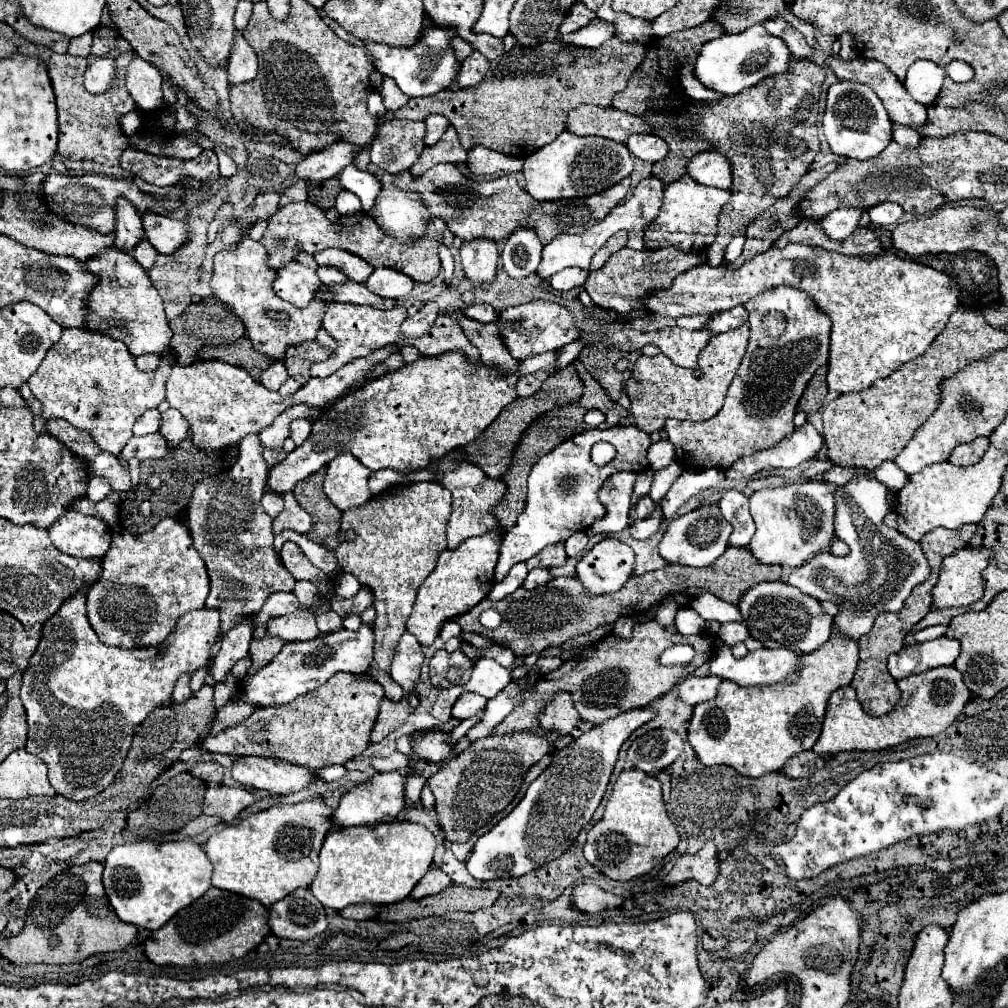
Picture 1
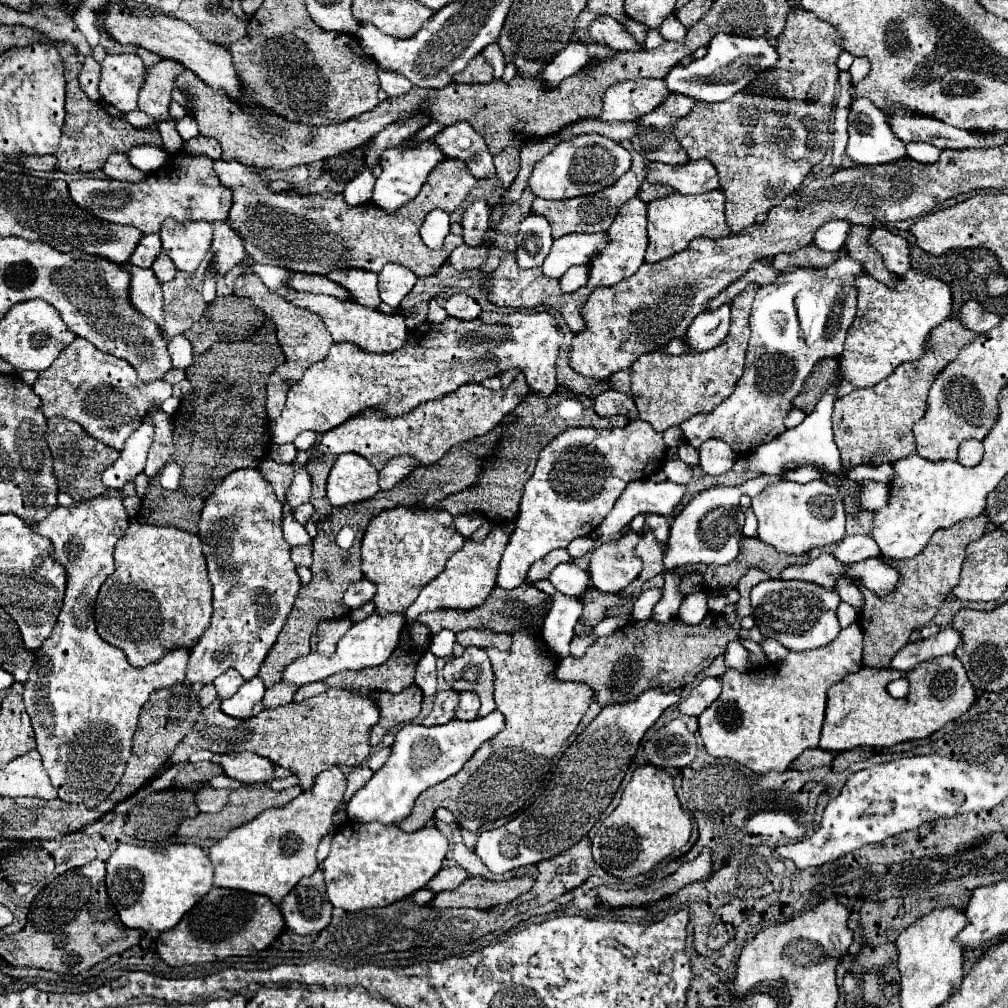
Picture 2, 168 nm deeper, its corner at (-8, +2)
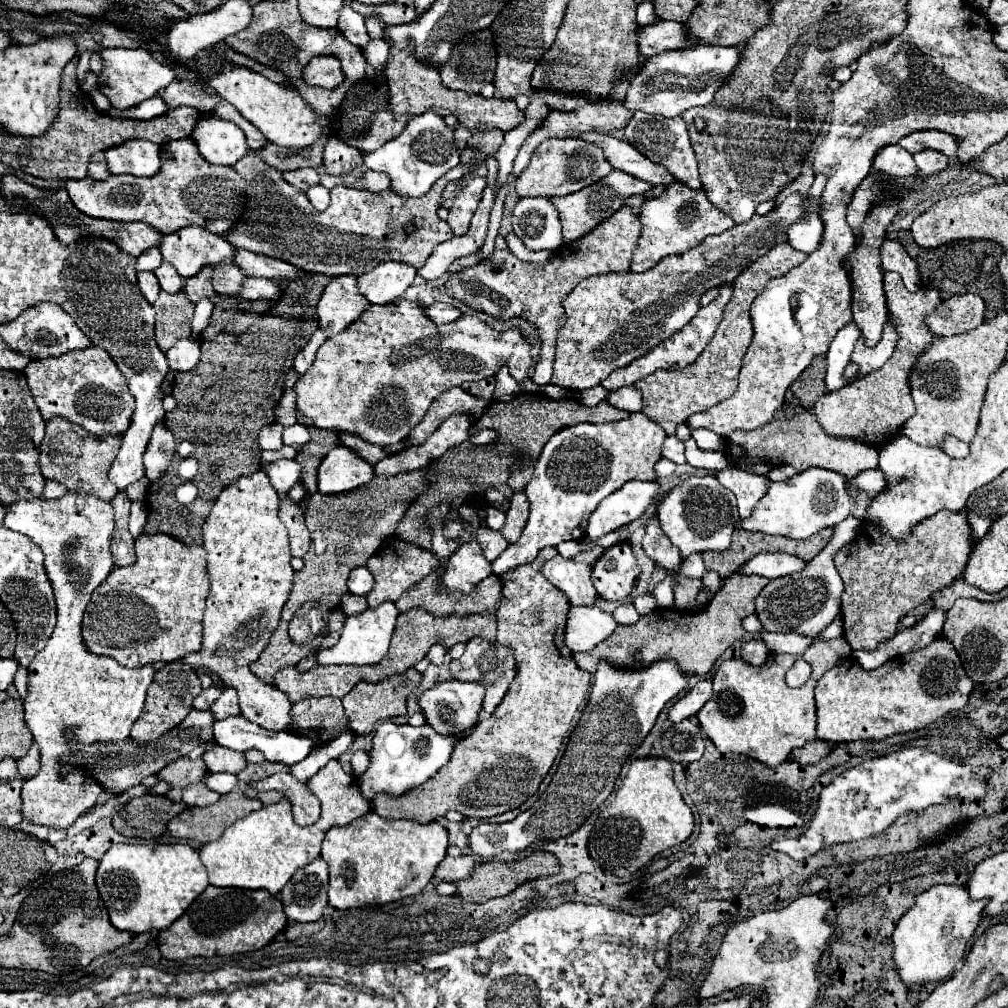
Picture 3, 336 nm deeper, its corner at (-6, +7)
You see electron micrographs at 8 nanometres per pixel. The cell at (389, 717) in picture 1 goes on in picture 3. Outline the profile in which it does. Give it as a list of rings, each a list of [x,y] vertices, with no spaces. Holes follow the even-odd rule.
[[[408,669],[406,673],[388,677],[386,681],[380,681],[376,685],[360,681],[348,695],[342,697],[344,711],[350,719],[350,729],[356,731],[356,735],[368,735],[368,733],[374,731],[378,721],[390,719],[390,717],[396,717],[396,715],[406,715],[408,695],[412,695],[418,689],[420,679],[422,679],[422,675],[416,669]]]

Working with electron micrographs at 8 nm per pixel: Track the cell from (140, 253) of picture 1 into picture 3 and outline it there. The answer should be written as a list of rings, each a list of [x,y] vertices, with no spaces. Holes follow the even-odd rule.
[[[166,261],[154,271],[154,275],[158,277],[158,283],[160,287],[166,291],[166,293],[174,293],[176,289],[182,289],[184,285],[184,279],[176,273],[176,269],[172,265],[168,265]]]

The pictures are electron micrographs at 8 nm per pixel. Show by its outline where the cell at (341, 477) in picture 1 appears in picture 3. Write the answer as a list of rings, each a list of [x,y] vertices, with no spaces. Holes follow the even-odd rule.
[[[336,445],[322,461],[318,469],[318,491],[324,495],[352,491],[370,483],[374,467],[362,461],[358,453],[344,445]]]

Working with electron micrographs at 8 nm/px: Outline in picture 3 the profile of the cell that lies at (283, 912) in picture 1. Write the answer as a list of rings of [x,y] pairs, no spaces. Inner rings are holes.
[[[316,857],[310,865],[298,869],[280,891],[284,913],[290,921],[312,923],[324,915],[328,891],[328,863]]]

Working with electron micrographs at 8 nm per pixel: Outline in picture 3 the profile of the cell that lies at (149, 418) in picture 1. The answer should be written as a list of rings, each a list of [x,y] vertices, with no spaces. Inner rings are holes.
[[[158,423],[152,431],[152,437],[148,441],[148,449],[144,453],[146,477],[150,481],[156,481],[166,471],[166,467],[172,463],[174,455],[176,455],[174,433],[164,423]]]

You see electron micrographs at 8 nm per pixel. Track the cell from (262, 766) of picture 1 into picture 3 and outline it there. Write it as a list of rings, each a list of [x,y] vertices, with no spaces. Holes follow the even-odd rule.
[[[220,745],[206,749],[202,759],[206,761],[206,767],[210,773],[240,773],[248,767],[244,753],[232,751],[232,749],[220,747]]]

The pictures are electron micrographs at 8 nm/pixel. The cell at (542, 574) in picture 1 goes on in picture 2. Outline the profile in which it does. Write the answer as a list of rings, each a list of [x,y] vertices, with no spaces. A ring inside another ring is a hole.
[[[566,562],[566,564],[558,564],[552,570],[550,582],[562,594],[580,598],[588,590],[588,586],[590,586],[590,576],[588,576],[588,572],[578,568],[574,562]]]

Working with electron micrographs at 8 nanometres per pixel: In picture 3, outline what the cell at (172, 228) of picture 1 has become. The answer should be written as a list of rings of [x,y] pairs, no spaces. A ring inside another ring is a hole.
[[[192,225],[164,235],[160,243],[160,253],[164,261],[174,265],[180,277],[188,279],[194,277],[204,265],[220,265],[232,261],[236,257],[236,247],[232,247],[220,235]]]

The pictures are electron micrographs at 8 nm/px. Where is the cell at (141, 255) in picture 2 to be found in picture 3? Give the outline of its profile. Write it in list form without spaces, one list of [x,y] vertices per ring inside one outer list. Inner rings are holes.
[[[158,247],[146,249],[142,255],[138,255],[136,261],[136,271],[154,271],[162,263],[162,253]]]

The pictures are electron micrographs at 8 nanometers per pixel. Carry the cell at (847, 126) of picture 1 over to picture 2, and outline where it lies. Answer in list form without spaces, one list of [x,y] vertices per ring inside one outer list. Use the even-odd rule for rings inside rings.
[[[872,108],[870,114],[856,114],[854,110],[850,110],[848,124],[850,124],[848,126],[850,140],[848,140],[846,154],[852,162],[874,166],[874,164],[888,164],[888,162],[896,162],[900,158],[906,158],[906,146],[892,134],[886,116],[878,108]]]

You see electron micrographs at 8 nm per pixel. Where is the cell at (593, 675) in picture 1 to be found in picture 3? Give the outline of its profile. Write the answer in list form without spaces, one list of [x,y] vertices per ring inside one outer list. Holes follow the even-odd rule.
[[[734,573],[724,581],[724,587],[716,597],[698,611],[678,611],[678,609],[656,609],[650,615],[642,615],[636,625],[624,627],[618,625],[616,631],[596,645],[588,653],[574,653],[572,659],[576,667],[596,673],[600,661],[608,661],[618,669],[646,669],[656,661],[676,661],[682,673],[686,675],[706,675],[716,659],[736,641],[744,637],[742,619],[754,613],[754,597],[768,583],[760,575],[742,575]]]

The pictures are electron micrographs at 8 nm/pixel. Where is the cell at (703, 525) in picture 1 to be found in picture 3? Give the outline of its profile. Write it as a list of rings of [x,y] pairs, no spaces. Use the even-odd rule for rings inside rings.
[[[690,477],[674,487],[658,505],[658,521],[668,539],[680,549],[682,559],[702,551],[726,551],[732,543],[732,533],[740,523],[736,495],[722,487],[716,477]]]

